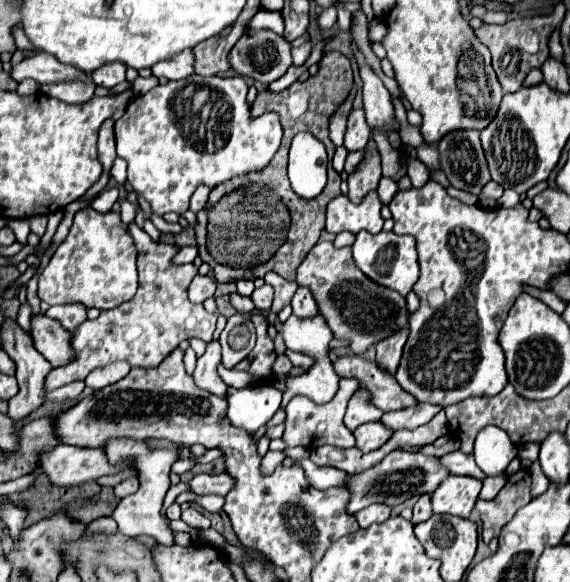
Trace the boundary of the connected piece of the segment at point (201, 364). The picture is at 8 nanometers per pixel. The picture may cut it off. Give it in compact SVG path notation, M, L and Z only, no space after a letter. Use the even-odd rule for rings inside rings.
M211 340L207 342L207 350L203 356L199 356L197 360L197 368L193 372L195 384L199 388L205 388L217 396L225 397L227 386L221 380L221 376L217 374L217 364L221 360L221 344L219 340Z

